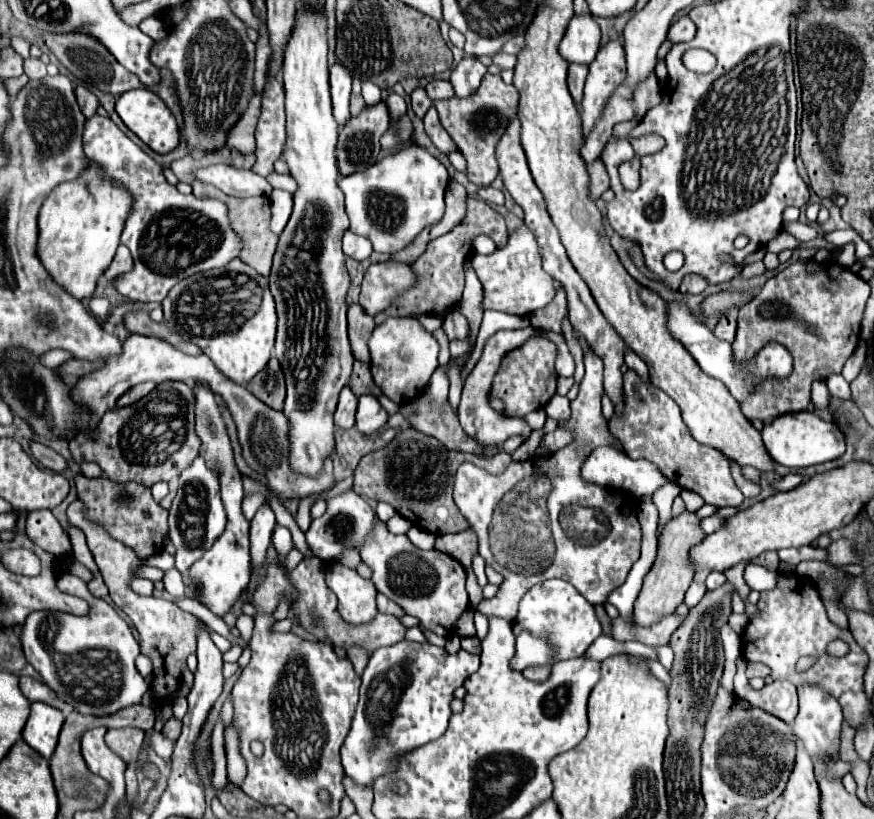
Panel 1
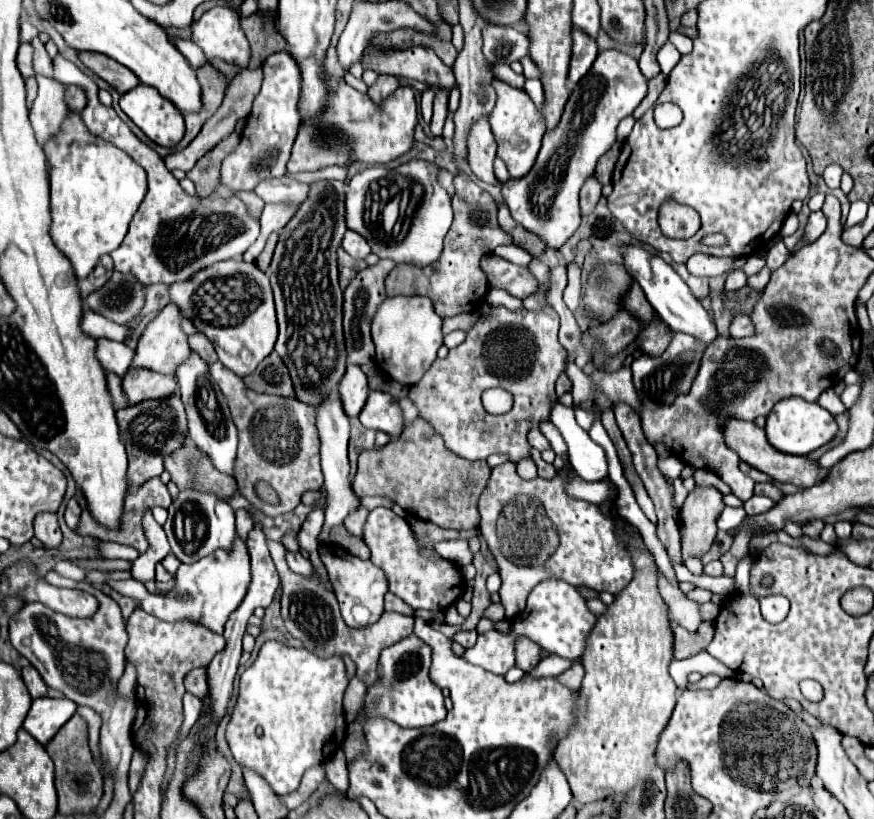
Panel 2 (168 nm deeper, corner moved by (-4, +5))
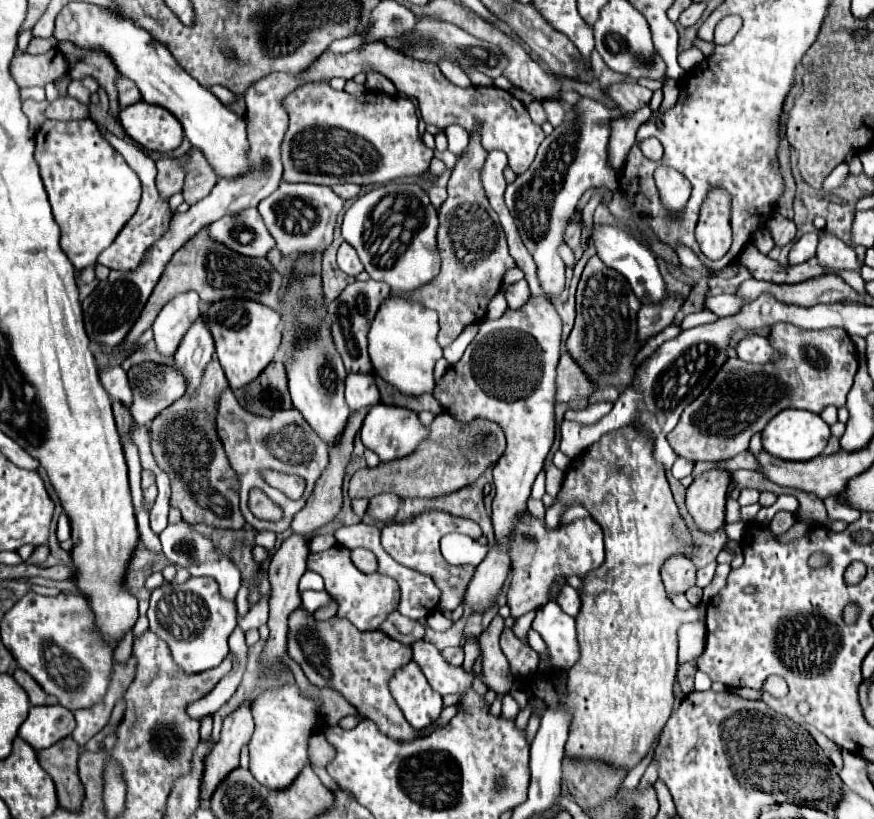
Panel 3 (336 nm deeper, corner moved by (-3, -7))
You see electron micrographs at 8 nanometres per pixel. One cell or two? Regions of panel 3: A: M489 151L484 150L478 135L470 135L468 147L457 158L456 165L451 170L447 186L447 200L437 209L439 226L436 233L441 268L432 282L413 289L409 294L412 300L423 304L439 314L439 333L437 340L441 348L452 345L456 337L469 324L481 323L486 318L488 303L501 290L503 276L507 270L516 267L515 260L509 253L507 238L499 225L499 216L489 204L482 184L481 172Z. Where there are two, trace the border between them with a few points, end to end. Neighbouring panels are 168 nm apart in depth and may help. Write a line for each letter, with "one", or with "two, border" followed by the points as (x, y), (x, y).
A: one

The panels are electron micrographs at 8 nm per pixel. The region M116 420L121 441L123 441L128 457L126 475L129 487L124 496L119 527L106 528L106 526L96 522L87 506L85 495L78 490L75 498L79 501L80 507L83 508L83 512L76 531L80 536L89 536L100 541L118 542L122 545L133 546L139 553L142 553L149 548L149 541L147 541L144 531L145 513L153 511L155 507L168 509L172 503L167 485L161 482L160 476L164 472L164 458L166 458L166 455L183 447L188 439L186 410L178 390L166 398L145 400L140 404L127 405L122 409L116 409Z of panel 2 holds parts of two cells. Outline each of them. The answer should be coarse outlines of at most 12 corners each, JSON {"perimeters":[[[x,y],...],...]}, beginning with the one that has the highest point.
{"perimeters":[[[179,390],[116,409],[129,488],[189,435]],[[160,477],[128,489],[119,527],[96,522],[83,492],[80,536],[147,551],[145,513],[168,509],[172,498]]]}

